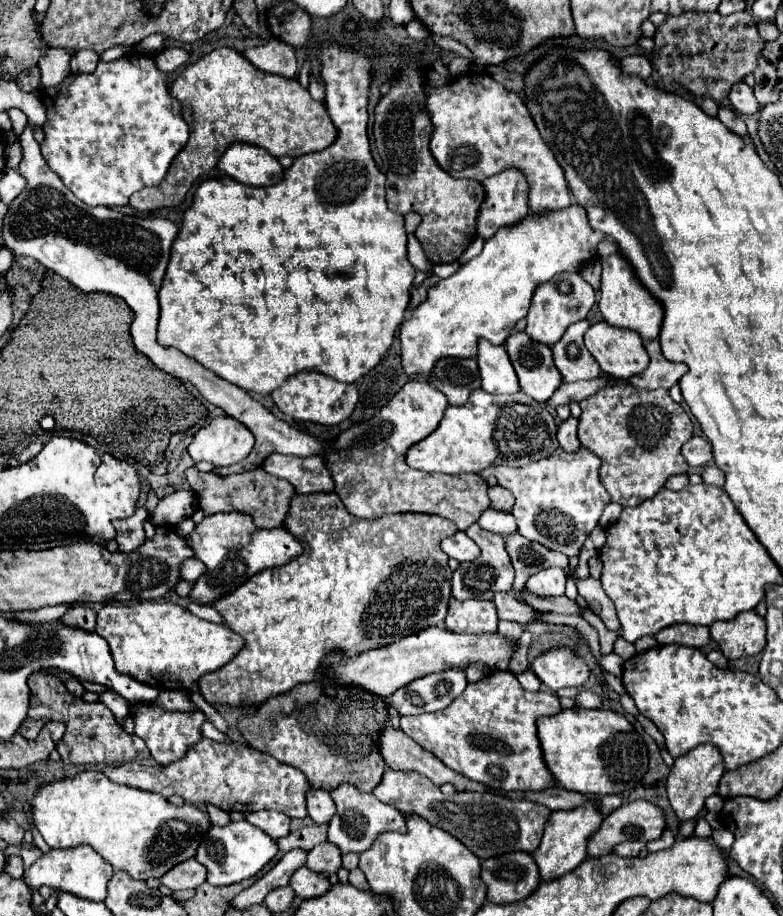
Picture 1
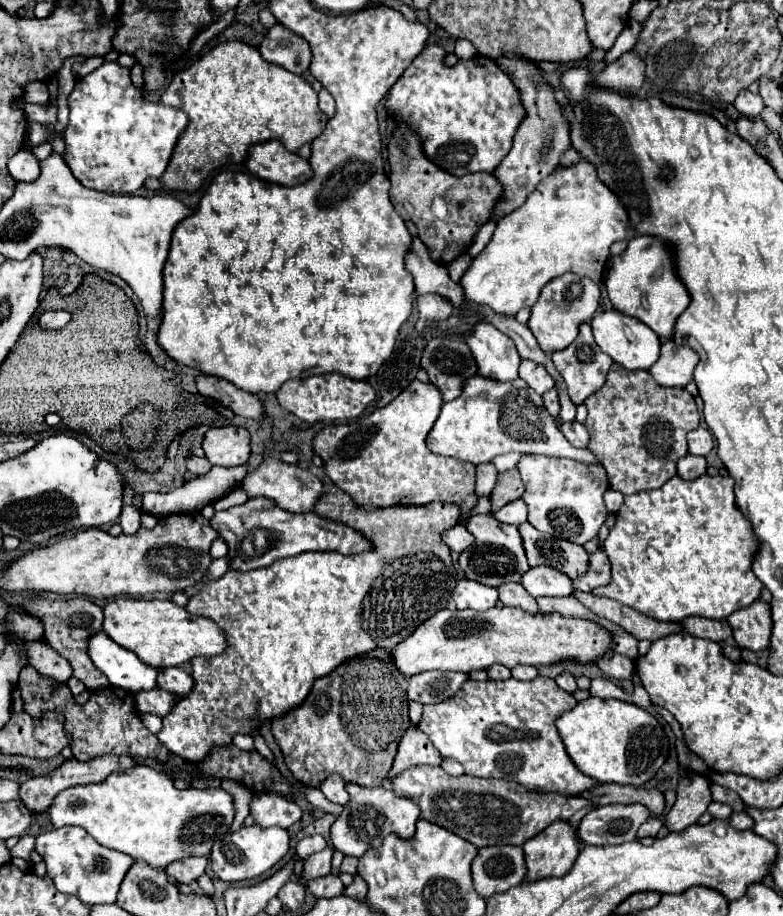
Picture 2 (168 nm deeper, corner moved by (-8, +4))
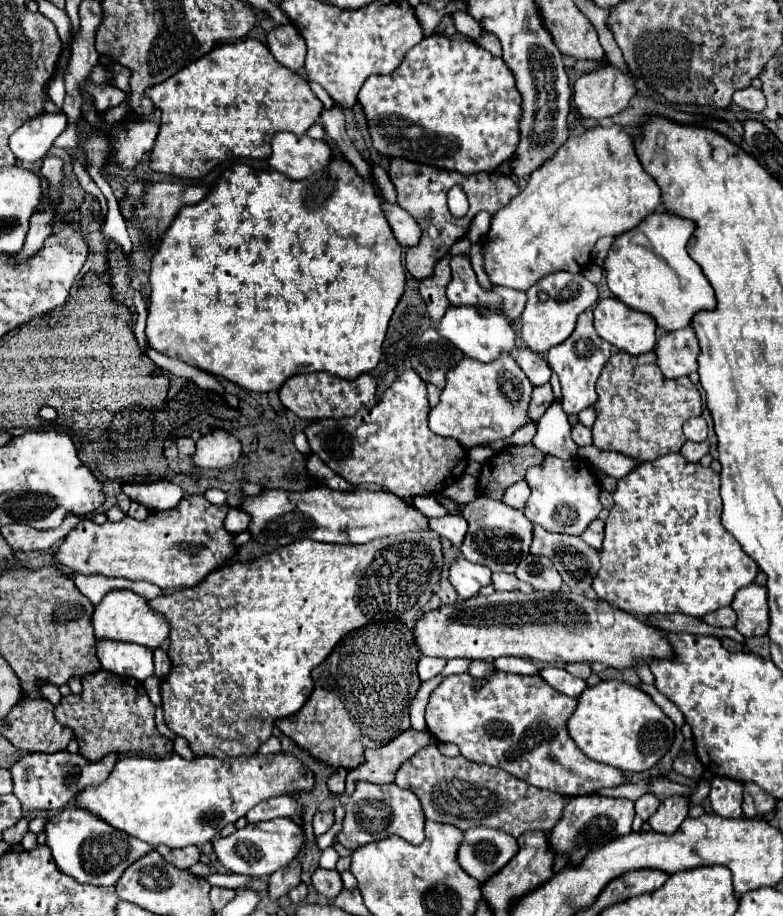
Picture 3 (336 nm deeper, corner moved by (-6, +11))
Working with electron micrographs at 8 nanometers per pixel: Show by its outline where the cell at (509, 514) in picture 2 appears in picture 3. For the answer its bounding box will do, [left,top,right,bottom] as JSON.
[503,481,529,509]

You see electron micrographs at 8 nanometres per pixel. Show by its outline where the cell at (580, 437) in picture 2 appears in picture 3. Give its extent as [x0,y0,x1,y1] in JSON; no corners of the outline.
[571,423,593,445]

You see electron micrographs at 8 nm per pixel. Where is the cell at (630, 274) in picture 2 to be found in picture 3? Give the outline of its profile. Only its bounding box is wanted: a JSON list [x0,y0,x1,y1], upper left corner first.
[605,213,715,331]

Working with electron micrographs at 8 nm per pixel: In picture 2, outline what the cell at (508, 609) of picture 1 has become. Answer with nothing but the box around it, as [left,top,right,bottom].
[497,582,539,614]

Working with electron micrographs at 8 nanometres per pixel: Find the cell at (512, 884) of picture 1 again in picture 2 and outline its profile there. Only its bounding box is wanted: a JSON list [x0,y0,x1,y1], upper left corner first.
[471,846,527,898]

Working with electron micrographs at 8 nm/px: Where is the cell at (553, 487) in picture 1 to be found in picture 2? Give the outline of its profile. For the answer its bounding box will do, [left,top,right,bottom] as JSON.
[519,456,609,544]

